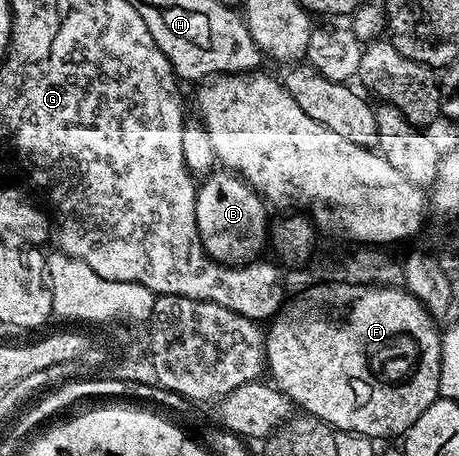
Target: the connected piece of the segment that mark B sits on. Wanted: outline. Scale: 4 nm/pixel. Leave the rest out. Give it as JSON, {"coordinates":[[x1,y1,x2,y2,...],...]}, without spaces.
{"coordinates":[[217,171,199,182,196,190,196,222,208,254,222,265,247,266,266,249,270,237,269,206,263,197,231,171]]}

